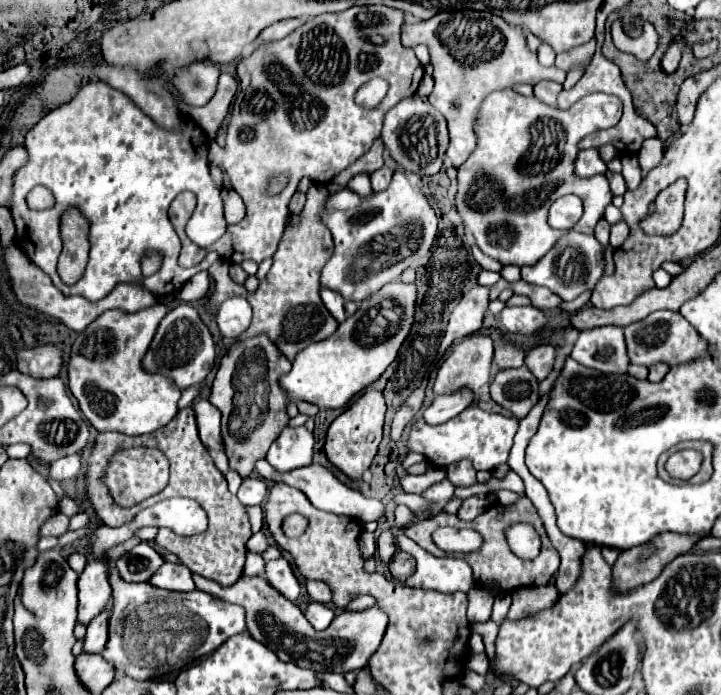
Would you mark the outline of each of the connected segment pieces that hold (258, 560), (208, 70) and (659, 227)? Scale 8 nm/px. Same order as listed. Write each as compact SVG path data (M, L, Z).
M248 552L246 554L246 568L244 568L244 572L246 574L264 574L264 558L260 556L260 554L252 554L252 552Z
M194 62L188 68L176 70L176 88L182 92L182 98L188 102L196 102L196 106L208 104L212 94L216 92L220 68L210 62Z
M676 180L658 194L656 212L640 222L644 234L666 236L672 232L672 200L684 200L684 184L686 180Z

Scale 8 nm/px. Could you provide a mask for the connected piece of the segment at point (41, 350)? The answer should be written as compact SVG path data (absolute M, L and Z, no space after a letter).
M44 344L18 352L18 370L32 378L54 378L64 364L64 350L56 344Z

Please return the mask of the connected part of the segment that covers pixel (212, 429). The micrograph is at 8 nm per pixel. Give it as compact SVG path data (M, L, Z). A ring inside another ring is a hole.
M208 400L194 402L192 410L196 414L196 424L198 424L202 444L208 448L208 452L210 452L214 464L218 466L218 470L222 474L226 474L228 458L226 458L224 444L222 444L222 434L220 434L220 418L222 418L220 410L214 408Z

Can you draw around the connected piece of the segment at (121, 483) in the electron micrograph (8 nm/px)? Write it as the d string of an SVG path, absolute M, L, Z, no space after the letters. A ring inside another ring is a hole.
M130 448L118 452L106 470L106 486L110 488L112 498L120 506L134 506L160 490L168 484L168 460L162 456L160 450L154 448Z

